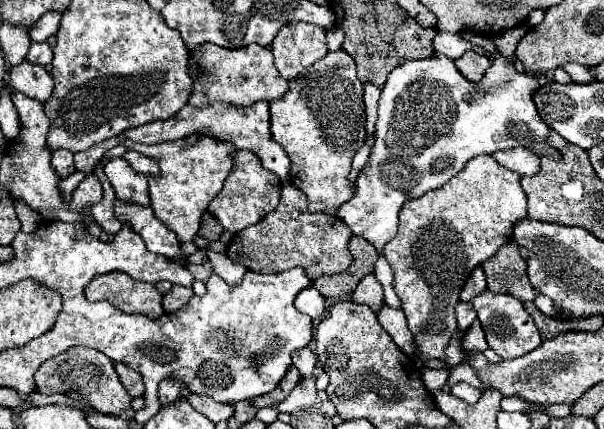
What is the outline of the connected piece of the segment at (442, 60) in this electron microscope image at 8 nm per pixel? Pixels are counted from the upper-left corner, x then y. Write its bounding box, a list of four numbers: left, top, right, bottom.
[336,31,558,309]

